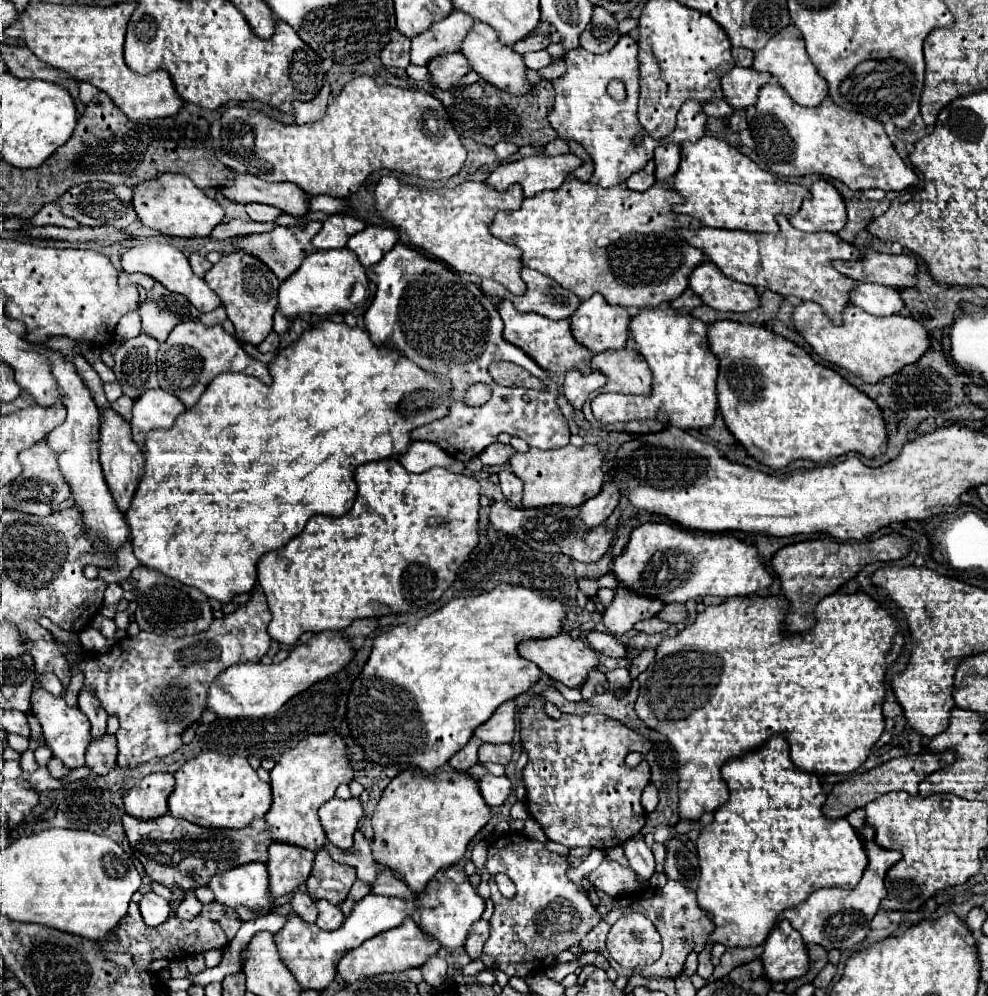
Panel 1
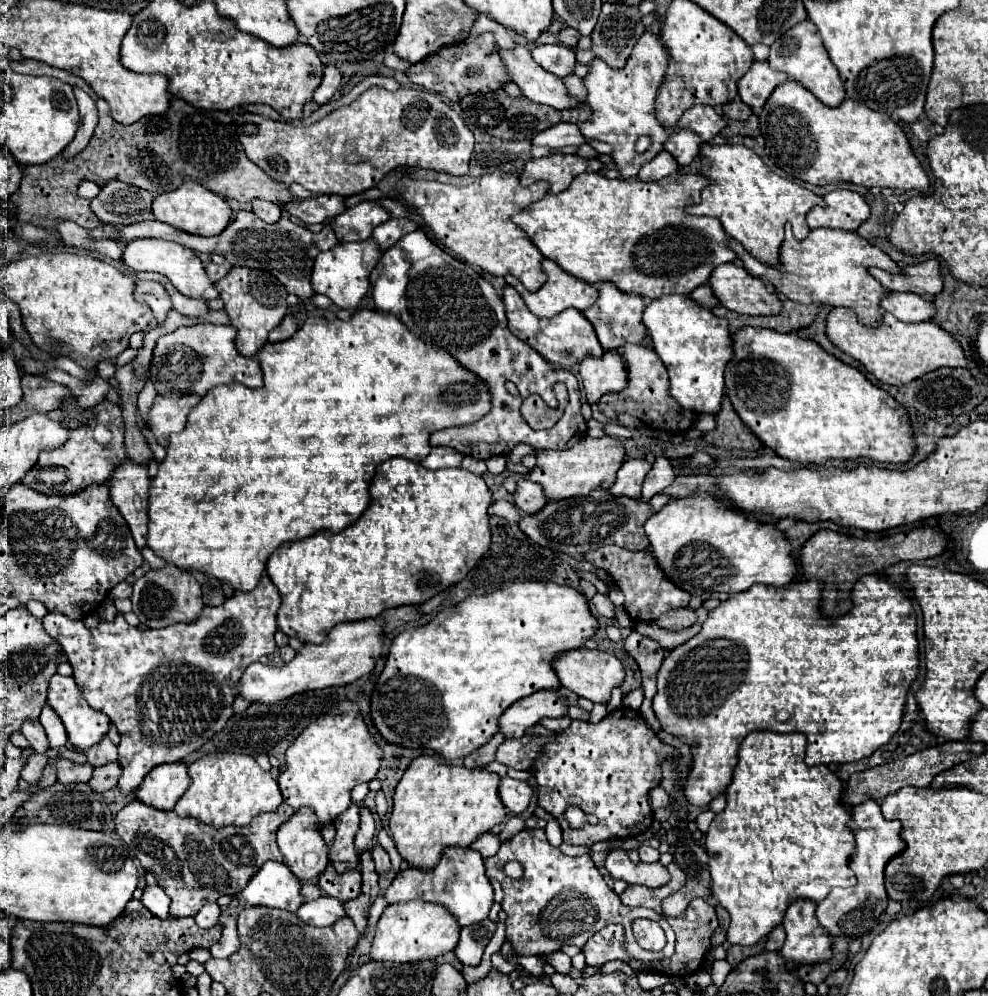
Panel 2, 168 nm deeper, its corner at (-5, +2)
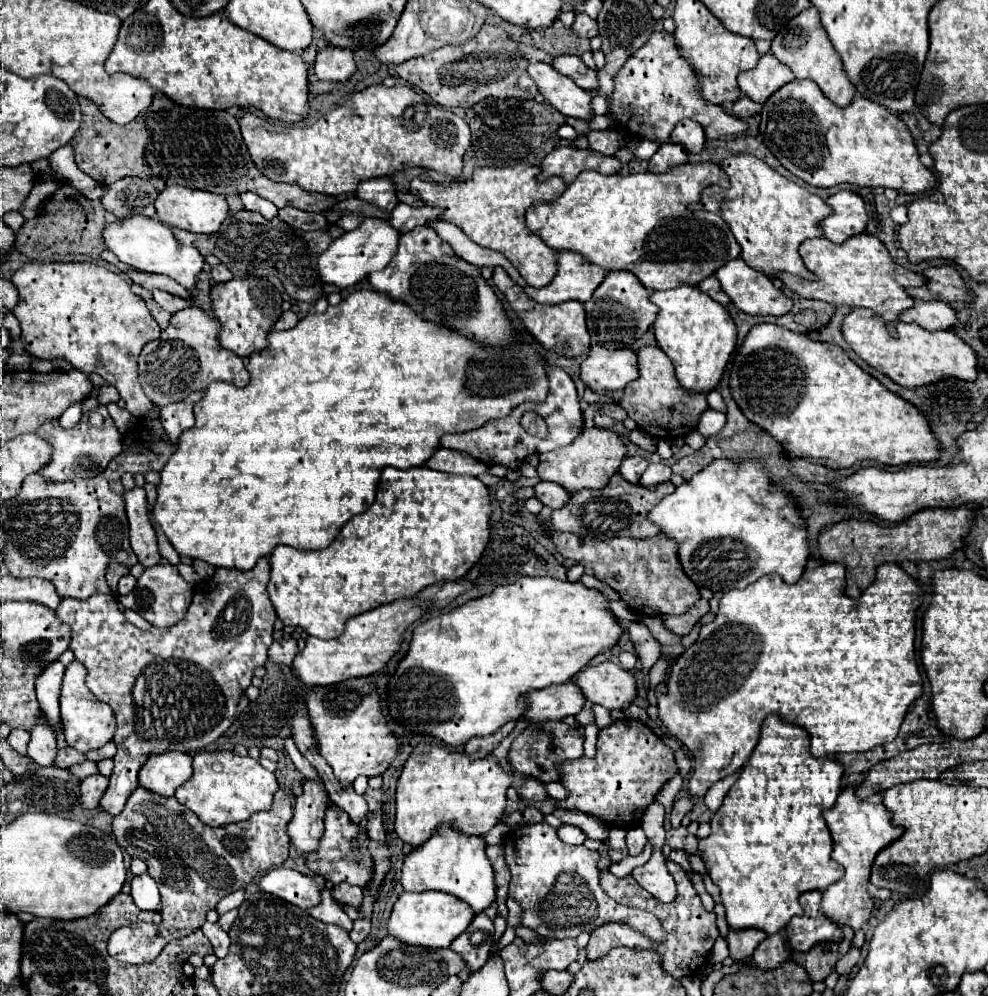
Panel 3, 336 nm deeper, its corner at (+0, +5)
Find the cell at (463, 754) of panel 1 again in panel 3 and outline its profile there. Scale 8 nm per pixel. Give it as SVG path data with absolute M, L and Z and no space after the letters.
M497 733L489 735L489 737L473 737L473 739L469 739L469 743L465 745L465 751L467 751L467 755L479 759L479 757L489 755L499 743L501 743L501 735L497 735Z

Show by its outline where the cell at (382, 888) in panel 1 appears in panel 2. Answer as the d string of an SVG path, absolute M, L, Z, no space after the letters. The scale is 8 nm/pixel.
M376 844L374 848L372 848L372 858L374 858L374 864L376 864L376 870L378 870L378 874L380 876L384 876L384 874L388 874L390 872L390 858L388 858L388 854L384 852L384 848L380 846L380 844Z

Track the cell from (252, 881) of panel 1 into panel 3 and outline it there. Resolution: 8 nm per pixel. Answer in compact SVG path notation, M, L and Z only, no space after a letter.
M287 867L267 871L259 881L259 889L277 895L301 909L311 909L315 903L321 903L321 887L311 877Z

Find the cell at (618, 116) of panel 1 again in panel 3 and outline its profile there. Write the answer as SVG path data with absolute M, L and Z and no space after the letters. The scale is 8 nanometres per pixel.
M655 31L649 41L627 59L625 67L615 77L615 91L609 95L609 99L609 115L619 125L627 127L633 135L659 143L669 141L675 123L687 117L701 123L709 139L747 131L747 123L743 119L725 113L721 105L713 105L701 97L695 71L681 57L673 35L667 31Z

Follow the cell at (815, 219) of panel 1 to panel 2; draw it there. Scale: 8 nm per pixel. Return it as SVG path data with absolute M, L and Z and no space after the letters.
M836 188L824 196L826 208L814 206L806 214L806 222L810 228L842 228L854 232L868 216L870 208L864 198L852 190Z

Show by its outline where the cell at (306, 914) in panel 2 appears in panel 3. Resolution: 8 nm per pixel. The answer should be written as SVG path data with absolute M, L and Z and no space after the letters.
M323 893L323 901L321 901L319 905L315 905L315 907L311 907L309 913L311 913L315 919L323 921L323 923L339 925L339 927L343 927L345 931L351 931L351 929L353 929L353 921L347 917L347 913L341 909L341 905L337 905L337 903L333 901L333 897L329 897L327 893Z

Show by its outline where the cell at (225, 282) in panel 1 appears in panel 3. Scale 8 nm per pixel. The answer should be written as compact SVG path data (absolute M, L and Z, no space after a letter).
M241 277L227 283L217 283L211 289L211 315L219 321L219 343L221 347L237 353L239 357L249 357L251 353L263 351L267 343L267 333L273 329L281 315L281 293L265 277Z

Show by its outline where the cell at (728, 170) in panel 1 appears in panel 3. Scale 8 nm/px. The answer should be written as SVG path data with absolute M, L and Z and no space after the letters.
M741 153L729 157L721 163L721 167L731 179L731 187L707 187L701 193L699 207L703 211L719 213L725 223L729 223L735 239L743 249L743 261L773 279L781 271L799 275L803 279L815 279L815 275L805 267L803 259L799 257L797 247L809 237L823 237L819 223L823 217L829 217L833 213L831 207L821 197L779 175L775 169L753 155Z

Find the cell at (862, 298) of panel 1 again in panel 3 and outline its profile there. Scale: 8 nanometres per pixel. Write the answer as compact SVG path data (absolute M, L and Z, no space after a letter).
M915 301L913 309L901 313L903 323L915 323L927 331L945 331L957 325L957 311L943 301Z

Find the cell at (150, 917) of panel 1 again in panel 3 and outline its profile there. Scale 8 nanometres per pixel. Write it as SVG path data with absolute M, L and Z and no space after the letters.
M135 875L131 879L131 897L139 909L157 911L159 909L159 889L157 883L147 875Z

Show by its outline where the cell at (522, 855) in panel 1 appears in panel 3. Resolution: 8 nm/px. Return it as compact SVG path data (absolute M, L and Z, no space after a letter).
M547 821L535 825L519 825L513 827L503 843L505 861L511 869L511 887L509 895L519 901L523 907L523 927L533 929L545 939L563 939L577 937L583 931L591 933L595 927L621 921L629 923L633 929L641 931L651 939L661 939L665 935L661 921L645 911L625 907L613 903L599 885L599 851L591 851L587 847L567 845L557 837L557 829L553 829Z

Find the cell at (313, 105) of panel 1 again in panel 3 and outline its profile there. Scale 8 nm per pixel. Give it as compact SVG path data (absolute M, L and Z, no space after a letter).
M325 47L317 53L315 75L321 81L345 81L355 71L353 51L345 51L341 47Z

